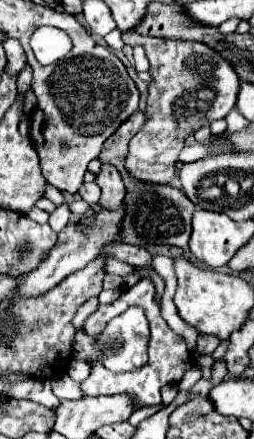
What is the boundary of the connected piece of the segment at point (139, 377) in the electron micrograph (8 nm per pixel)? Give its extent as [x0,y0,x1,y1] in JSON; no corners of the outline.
[80,278,196,408]

